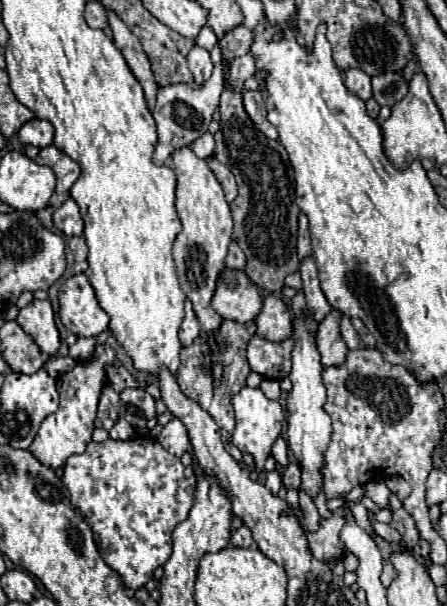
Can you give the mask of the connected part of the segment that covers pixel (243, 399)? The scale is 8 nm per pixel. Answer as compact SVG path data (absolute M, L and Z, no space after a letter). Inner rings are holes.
M245 387L231 399L233 411L235 411L235 431L233 431L233 445L239 447L241 453L251 453L255 457L255 469L249 477L256 481L259 473L264 469L265 459L271 455L273 441L281 435L285 413L279 405L279 401L271 401L263 395L261 389Z

